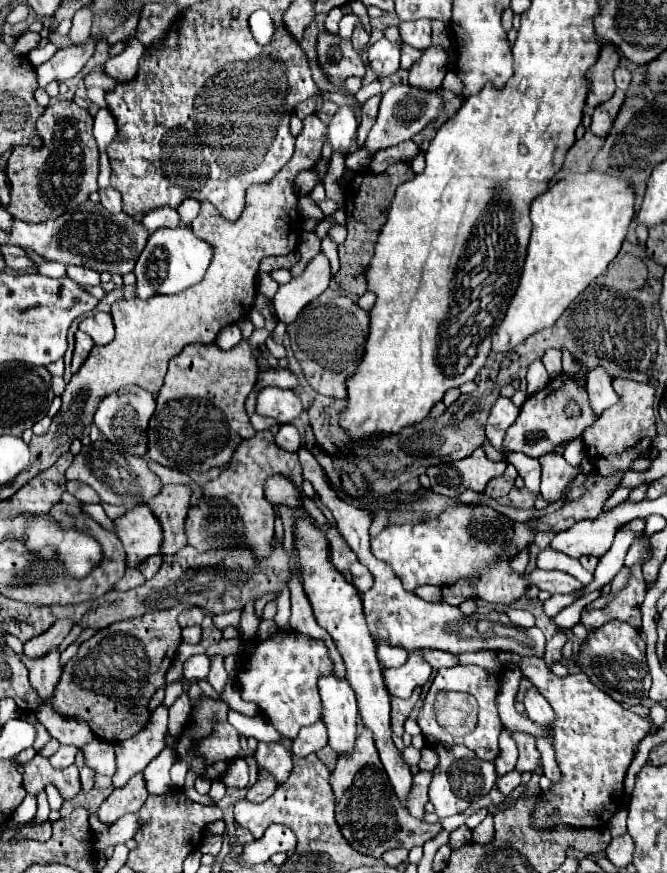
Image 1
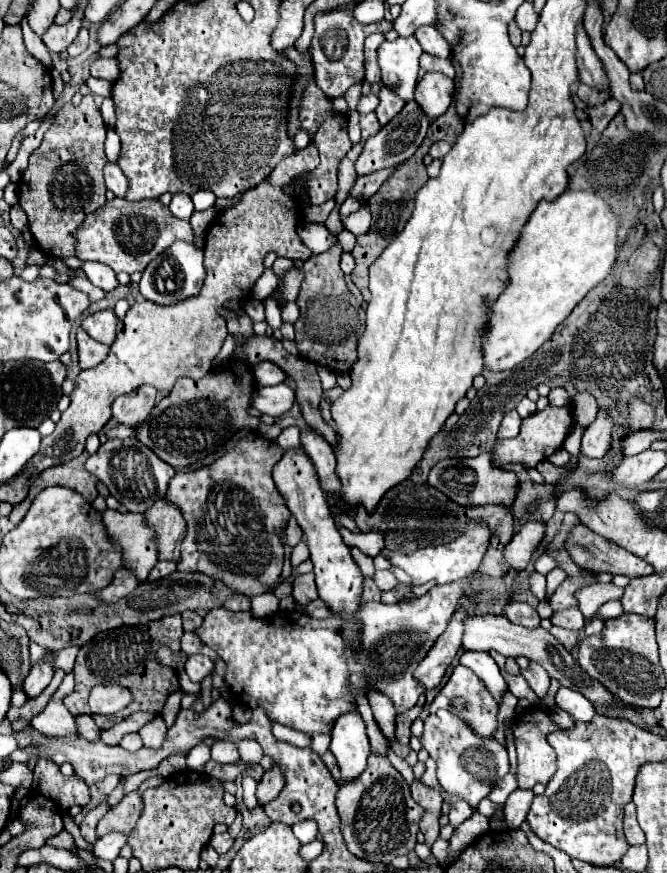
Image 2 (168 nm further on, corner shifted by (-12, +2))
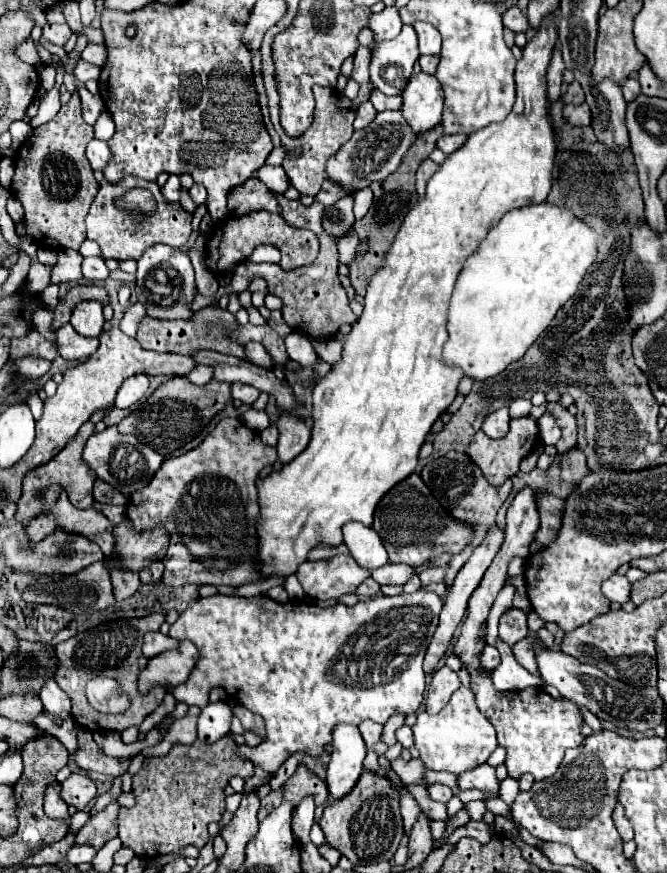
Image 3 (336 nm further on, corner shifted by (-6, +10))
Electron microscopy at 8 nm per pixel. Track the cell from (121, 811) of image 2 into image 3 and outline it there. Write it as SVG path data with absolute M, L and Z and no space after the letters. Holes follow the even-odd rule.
M112 802L102 812L94 814L82 826L82 830L76 834L74 844L88 844L88 846L100 850L108 840L116 838L118 836L118 824L116 824L118 810L120 810L120 806Z

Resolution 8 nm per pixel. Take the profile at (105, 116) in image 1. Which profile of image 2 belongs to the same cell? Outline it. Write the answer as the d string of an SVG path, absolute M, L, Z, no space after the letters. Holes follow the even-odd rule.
M104 98L102 106L100 106L100 112L102 112L102 118L104 118L106 126L114 128L114 124L116 124L116 108L114 108L112 98Z

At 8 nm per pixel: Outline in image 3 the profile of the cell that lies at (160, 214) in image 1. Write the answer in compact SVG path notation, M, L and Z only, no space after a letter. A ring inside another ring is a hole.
M170 176L168 182L160 188L164 198L172 200L172 202L178 202L180 200L180 178L178 176Z

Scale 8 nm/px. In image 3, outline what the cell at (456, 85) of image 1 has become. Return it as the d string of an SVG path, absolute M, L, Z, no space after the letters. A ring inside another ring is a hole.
M420 56L418 58L418 64L420 64L420 68L422 68L422 72L426 72L426 74L434 74L436 72L436 66L438 66L438 56Z

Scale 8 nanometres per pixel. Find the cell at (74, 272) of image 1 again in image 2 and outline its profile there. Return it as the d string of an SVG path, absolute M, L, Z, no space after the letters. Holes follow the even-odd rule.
M84 262L80 268L84 270L86 278L88 278L94 286L98 286L98 288L102 288L102 290L106 290L106 292L110 292L110 290L114 290L114 288L118 286L116 272L112 272L112 268L104 266L104 264L100 264L100 262Z

